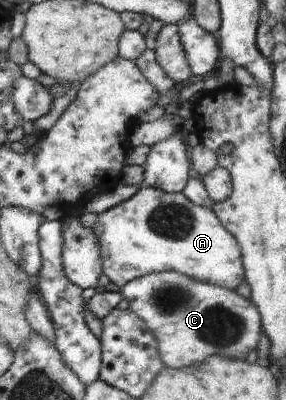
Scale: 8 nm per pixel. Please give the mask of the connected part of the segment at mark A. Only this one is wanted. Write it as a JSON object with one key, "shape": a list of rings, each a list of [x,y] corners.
{"shape":[[[143,187],[130,199],[123,201],[122,203],[98,214],[98,218],[92,229],[83,226],[80,221],[80,217],[75,215],[68,219],[58,219],[62,224],[62,265],[67,278],[76,284],[79,288],[95,288],[98,286],[99,276],[105,273],[105,276],[109,278],[110,282],[117,284],[119,288],[124,287],[130,280],[136,279],[137,277],[144,277],[151,273],[158,273],[163,271],[175,271],[185,276],[194,278],[195,280],[204,283],[213,283],[214,285],[233,289],[239,286],[246,280],[244,266],[242,263],[242,252],[239,243],[234,239],[234,236],[221,224],[221,221],[217,218],[217,215],[212,211],[210,206],[197,206],[193,204],[191,200],[187,199],[186,196],[181,193],[168,193],[153,187]]]}

